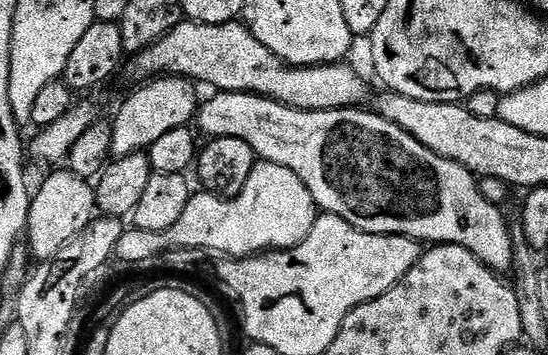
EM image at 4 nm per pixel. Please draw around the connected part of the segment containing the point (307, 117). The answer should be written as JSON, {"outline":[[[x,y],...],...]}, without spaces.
{"outline":[[[215,92],[210,96],[212,98],[197,110],[198,133],[207,134],[208,139],[243,140],[253,148],[256,159],[290,168],[307,185],[316,207],[323,208],[327,194],[331,194],[326,213],[345,219],[350,226],[366,234],[400,234],[420,244],[466,246],[477,260],[492,270],[512,269],[516,243],[507,235],[507,222],[502,212],[479,191],[480,179],[461,164],[437,156],[437,152],[425,148],[409,136],[406,129],[385,120],[378,112],[370,114],[363,110],[367,108],[294,110],[292,106],[283,106],[258,94],[237,92]]]}

